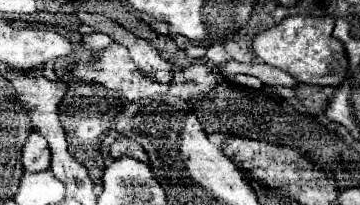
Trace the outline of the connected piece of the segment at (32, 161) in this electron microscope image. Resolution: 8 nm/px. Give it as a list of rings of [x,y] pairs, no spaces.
[[[30,133],[22,147],[22,165],[26,171],[46,171],[50,169],[50,149],[46,139],[38,133]]]

